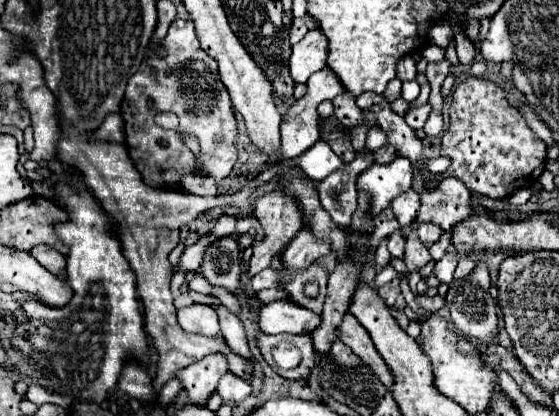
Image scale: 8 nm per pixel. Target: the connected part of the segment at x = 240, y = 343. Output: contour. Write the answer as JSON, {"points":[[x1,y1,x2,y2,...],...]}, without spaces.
{"points":[[188,291,188,294,192,297,195,303,202,305,208,305,216,311,218,315,218,321,220,321,220,331,226,339,226,343,230,345,230,349,246,359,250,359,250,347,248,347,248,339,246,339,246,333,244,333,244,327,240,323,240,319,230,311,226,309,216,297,206,297,206,295,196,295,193,291]]}

